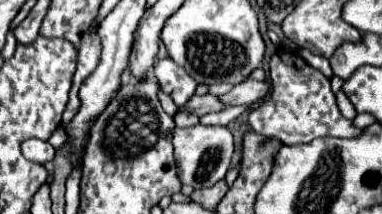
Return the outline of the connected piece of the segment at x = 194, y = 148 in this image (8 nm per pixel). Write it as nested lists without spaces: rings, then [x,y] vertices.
[[[191,126],[173,130],[173,154],[177,162],[177,176],[181,184],[193,188],[207,188],[225,178],[233,154],[233,136],[225,126]]]

